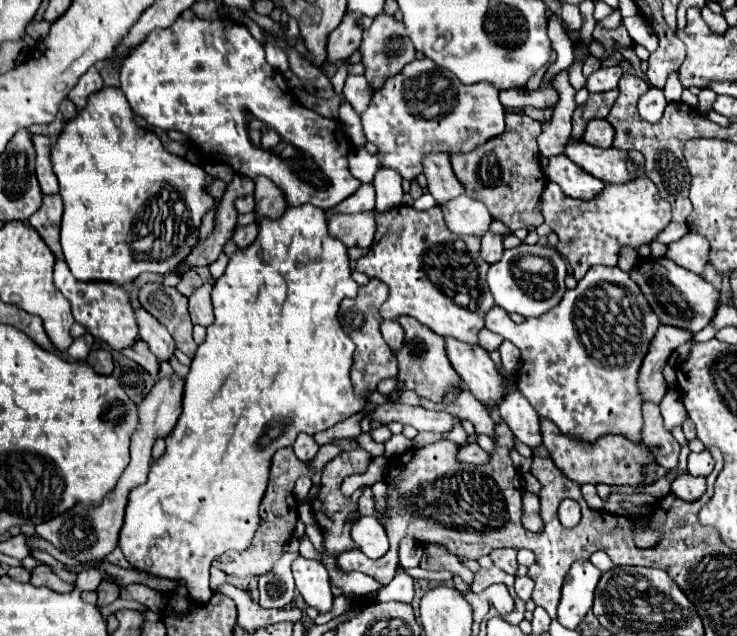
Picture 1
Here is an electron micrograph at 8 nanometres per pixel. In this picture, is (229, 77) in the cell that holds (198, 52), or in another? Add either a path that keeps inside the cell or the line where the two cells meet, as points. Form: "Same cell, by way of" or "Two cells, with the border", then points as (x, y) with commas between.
Same cell, by way of (214, 62)

